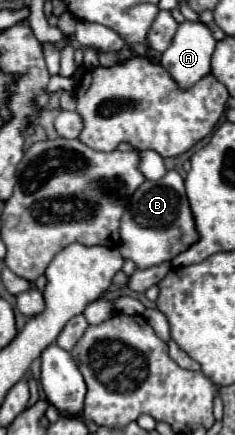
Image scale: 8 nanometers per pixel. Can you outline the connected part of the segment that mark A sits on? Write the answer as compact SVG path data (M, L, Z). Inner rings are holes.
M184 21L178 25L170 47L162 53L160 63L170 71L172 79L188 89L210 73L216 39L204 23Z

